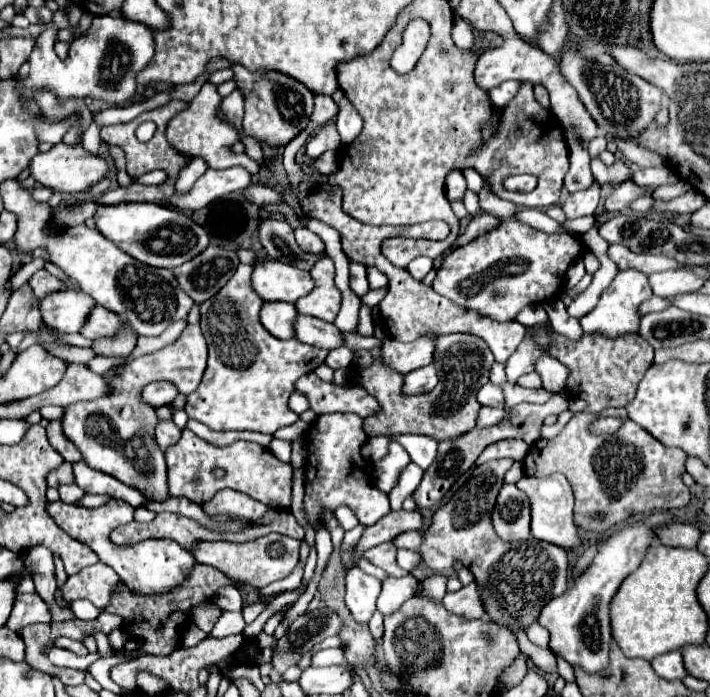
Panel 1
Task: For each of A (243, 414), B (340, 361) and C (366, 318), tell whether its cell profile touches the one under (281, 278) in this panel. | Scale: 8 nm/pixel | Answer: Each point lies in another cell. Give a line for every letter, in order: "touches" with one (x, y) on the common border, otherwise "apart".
A: touches (254, 287)
B: apart
C: apart

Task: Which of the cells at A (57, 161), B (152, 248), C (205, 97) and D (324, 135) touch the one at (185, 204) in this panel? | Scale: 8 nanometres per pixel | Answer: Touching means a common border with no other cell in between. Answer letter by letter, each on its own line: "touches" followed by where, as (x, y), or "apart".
A: apart
B: touches (182, 211)
C: touches (233, 166)
D: apart

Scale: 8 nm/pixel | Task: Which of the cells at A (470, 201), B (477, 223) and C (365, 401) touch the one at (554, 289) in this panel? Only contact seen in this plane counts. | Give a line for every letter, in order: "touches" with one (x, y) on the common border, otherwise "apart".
A: touches (479, 202)
B: touches (482, 233)
C: apart

